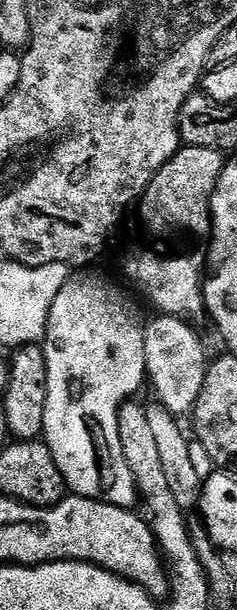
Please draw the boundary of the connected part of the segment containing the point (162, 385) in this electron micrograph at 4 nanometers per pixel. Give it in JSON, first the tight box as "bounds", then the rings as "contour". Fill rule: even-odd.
{"bounds":[144,315,210,417],"contour":[[[160,315],[144,328],[147,382],[150,387],[152,383],[155,402],[177,417],[187,416],[195,407],[210,362],[209,356],[204,356],[203,341],[192,327],[191,322]]]}

